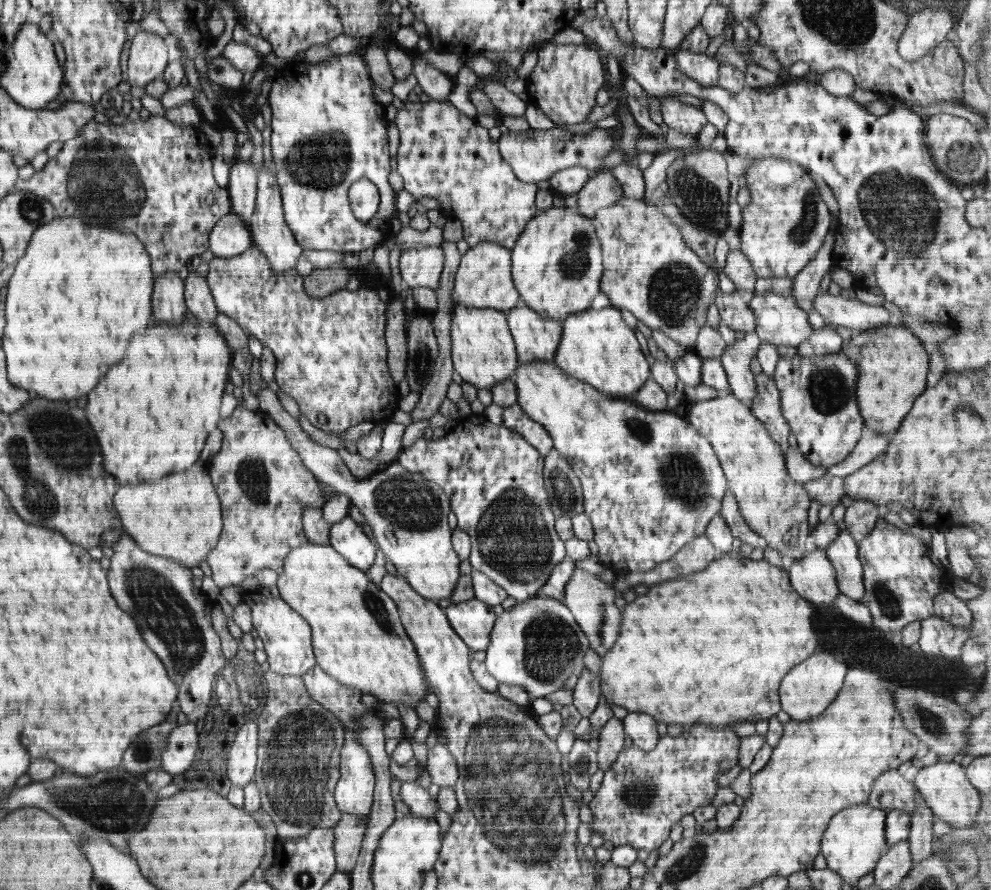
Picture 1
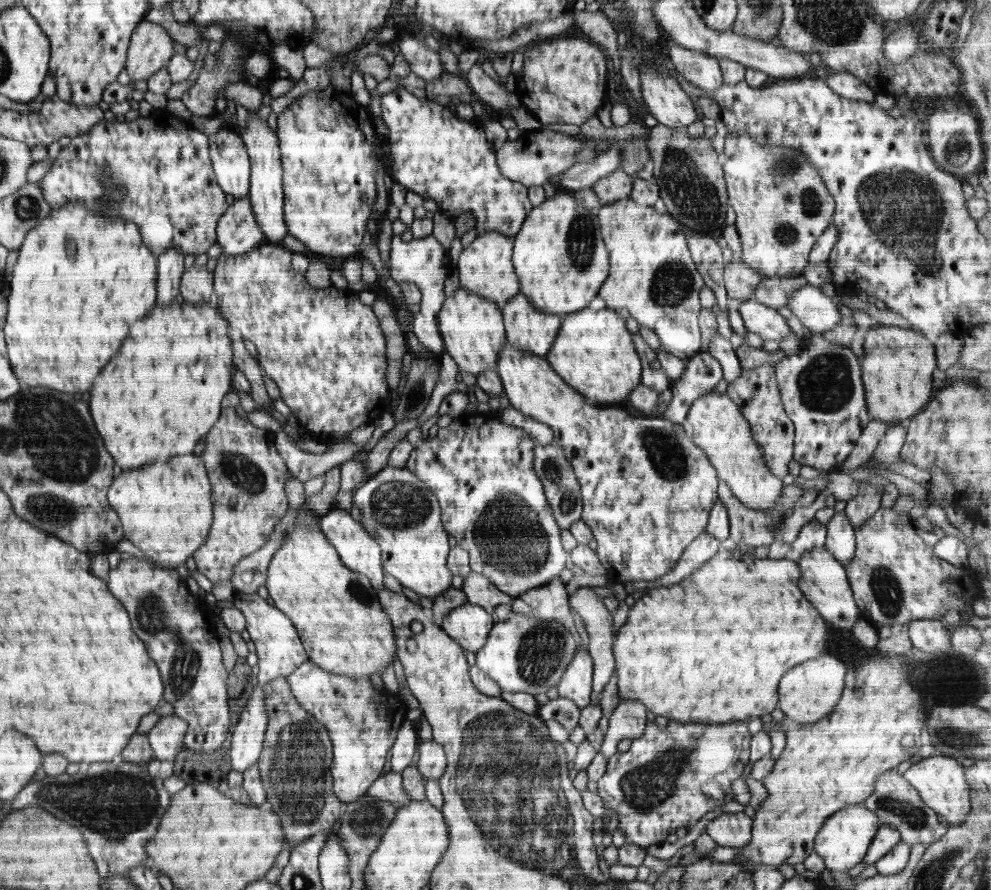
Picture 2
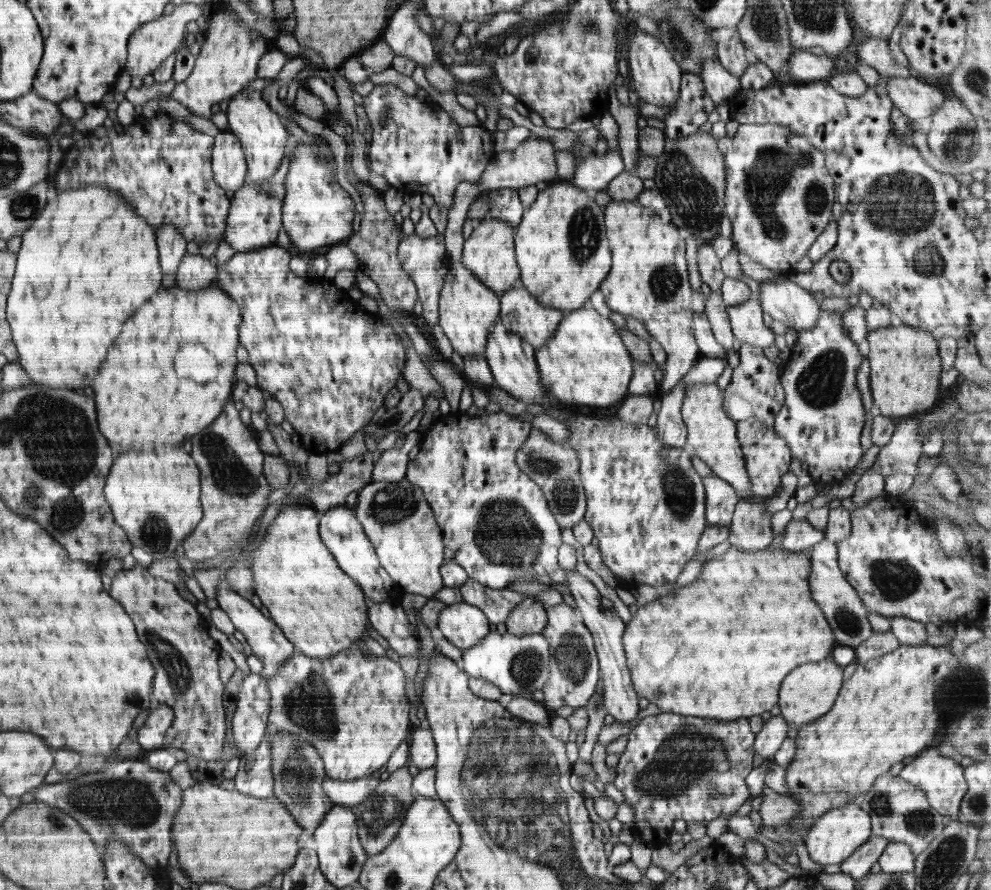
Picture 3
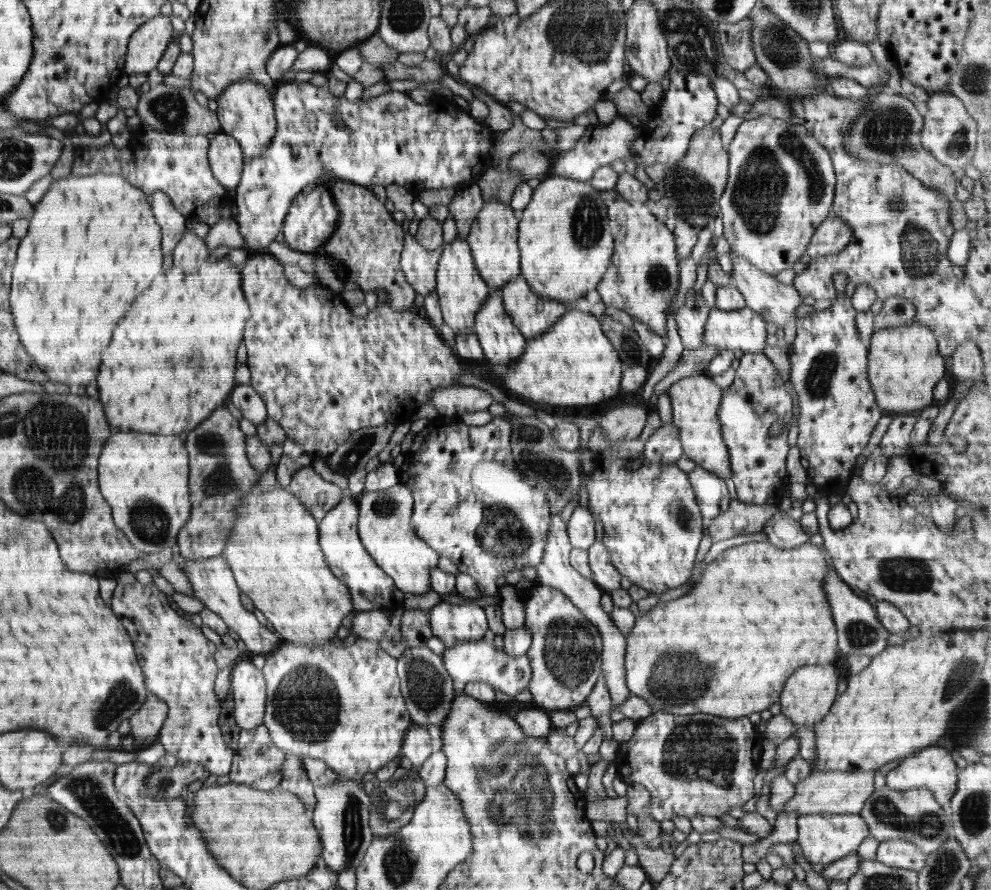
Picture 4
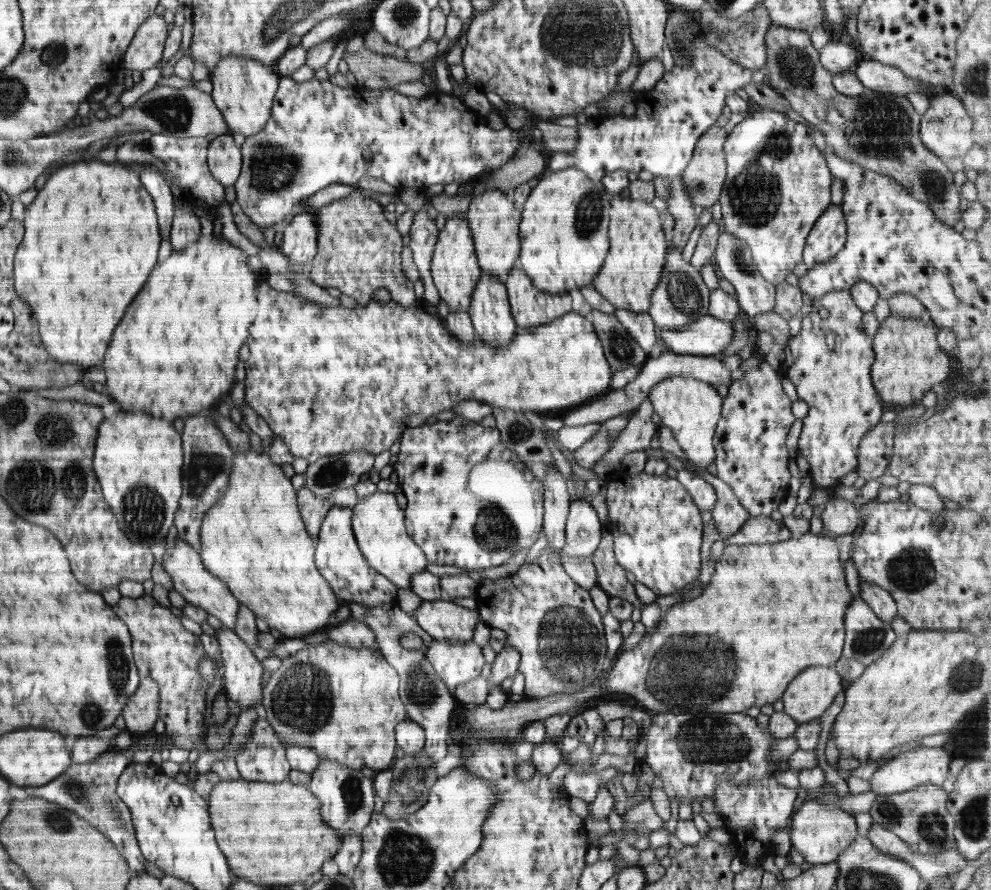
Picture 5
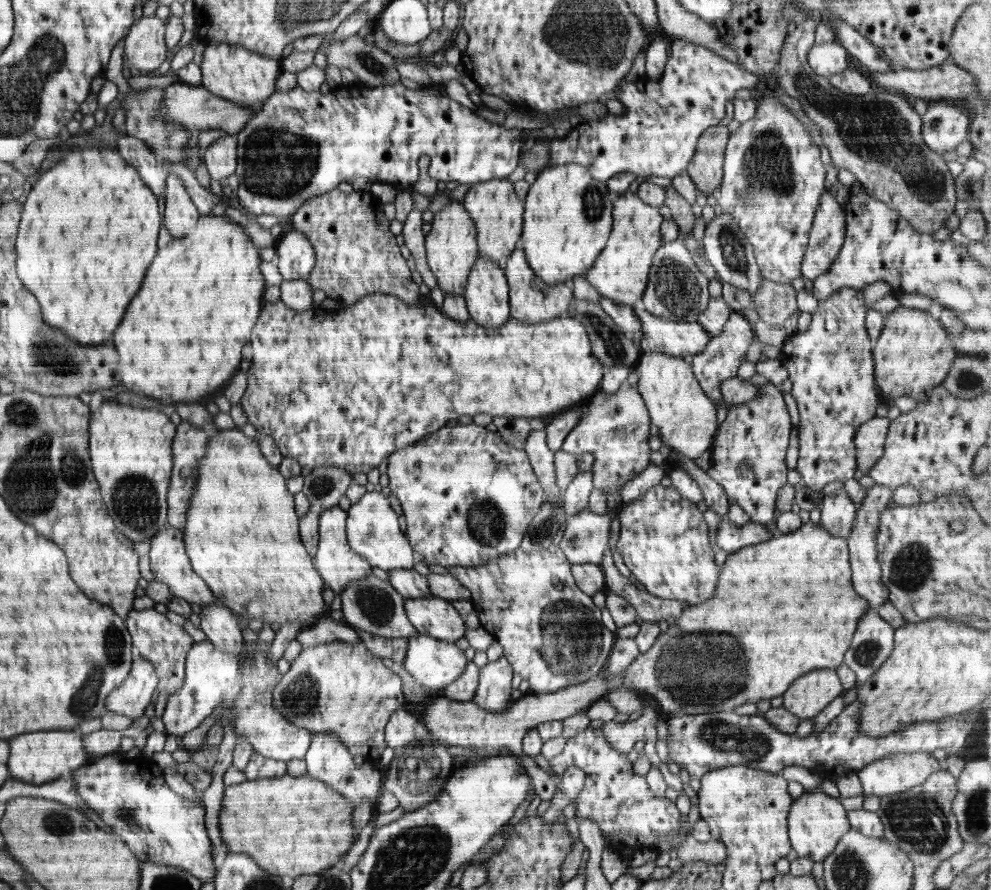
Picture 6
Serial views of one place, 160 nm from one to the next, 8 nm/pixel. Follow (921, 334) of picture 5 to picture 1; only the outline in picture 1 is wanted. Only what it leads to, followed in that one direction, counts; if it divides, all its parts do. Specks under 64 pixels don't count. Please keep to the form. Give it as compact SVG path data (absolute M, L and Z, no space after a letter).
M884 325L883 327L877 327L876 330L856 333L856 338L852 337L850 341L843 345L842 353L852 362L855 362L857 369L860 370L860 382L864 380L864 372L868 368L872 372L870 374L870 382L864 380L866 386L862 386L862 384L856 386L856 400L865 426L878 434L894 434L899 429L904 417L910 412L918 396L922 395L927 388L926 374L929 372L929 357L920 339L910 331L910 329L899 327L898 325Z

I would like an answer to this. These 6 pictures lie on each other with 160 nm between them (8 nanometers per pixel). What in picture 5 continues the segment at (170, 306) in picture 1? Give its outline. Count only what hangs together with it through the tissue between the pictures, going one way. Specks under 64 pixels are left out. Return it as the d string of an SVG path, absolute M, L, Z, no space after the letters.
M144 166L140 170L142 174L141 182L145 185L146 190L149 191L150 196L153 197L155 211L158 212L157 220L160 228L161 238L170 240L170 231L172 226L172 219L174 218L174 198L170 185L166 178L156 168Z

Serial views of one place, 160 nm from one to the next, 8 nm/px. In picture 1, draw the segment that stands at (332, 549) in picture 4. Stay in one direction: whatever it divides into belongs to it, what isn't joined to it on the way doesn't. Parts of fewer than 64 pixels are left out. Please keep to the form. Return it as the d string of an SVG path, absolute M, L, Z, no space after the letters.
M352 518L332 524L329 532L330 542L348 564L366 572L376 558L374 542L362 531L362 526Z

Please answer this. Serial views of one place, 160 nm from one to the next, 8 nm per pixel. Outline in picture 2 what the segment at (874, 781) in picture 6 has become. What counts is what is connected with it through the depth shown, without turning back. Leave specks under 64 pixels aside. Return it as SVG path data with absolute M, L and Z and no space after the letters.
M942 755L923 758L904 772L903 777L916 788L927 808L943 816L950 825L966 820L966 815L973 809L970 803L970 788L965 777L966 763Z

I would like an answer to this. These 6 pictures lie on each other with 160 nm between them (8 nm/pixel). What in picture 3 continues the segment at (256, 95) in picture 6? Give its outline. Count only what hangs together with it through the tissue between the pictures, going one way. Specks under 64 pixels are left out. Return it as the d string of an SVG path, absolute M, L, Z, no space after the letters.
M244 91L234 95L229 100L226 114L229 132L234 132L240 139L247 162L249 182L260 184L277 174L289 148L286 143L289 133L282 118L264 100L262 92Z

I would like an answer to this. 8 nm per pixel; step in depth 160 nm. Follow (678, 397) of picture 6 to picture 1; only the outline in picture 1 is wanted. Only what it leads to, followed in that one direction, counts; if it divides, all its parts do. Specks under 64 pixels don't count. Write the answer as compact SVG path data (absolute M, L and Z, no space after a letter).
M723 394L709 400L693 401L686 419L712 445L727 478L728 489L735 496L739 511L750 529L763 536L768 548L778 551L782 557L789 556L795 560L802 558L807 552L806 540L810 535L808 509L812 498L804 490L803 483L794 482L790 478L780 445L770 438L762 421L752 414L750 406L733 394Z

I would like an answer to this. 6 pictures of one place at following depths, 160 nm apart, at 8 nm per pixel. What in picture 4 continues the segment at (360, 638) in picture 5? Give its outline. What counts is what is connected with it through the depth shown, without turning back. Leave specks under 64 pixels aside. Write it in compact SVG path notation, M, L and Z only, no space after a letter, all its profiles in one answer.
M380 609L355 612L350 633L374 641L382 639L394 641L399 638L399 633L396 628L392 627L388 615L384 615Z

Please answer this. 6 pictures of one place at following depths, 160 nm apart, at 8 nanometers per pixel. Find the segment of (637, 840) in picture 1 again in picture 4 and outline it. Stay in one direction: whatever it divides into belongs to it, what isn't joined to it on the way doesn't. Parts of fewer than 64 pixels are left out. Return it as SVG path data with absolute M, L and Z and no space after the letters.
M652 712L637 723L629 742L619 744L614 762L618 776L626 784L637 783L649 791L651 815L659 823L673 816L690 818L698 814L717 817L726 814L730 807L744 807L756 798L753 783L759 769L763 742L748 717L729 719L702 713L674 715Z

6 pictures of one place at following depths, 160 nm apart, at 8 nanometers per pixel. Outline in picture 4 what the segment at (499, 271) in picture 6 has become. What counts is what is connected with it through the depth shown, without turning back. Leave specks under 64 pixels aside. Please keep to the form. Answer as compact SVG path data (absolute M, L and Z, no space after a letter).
M490 289L486 304L476 316L475 333L483 348L485 362L492 366L508 366L524 352L527 338L518 331L504 312L499 289Z

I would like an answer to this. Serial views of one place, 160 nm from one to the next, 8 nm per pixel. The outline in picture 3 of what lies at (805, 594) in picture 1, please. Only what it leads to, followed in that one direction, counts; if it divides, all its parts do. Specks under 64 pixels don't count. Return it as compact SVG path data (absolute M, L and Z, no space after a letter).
M824 539L814 545L810 550L811 575L810 590L812 598L822 608L826 620L830 622L830 628L834 631L836 645L850 646L855 649L862 642L866 642L872 636L872 627L867 617L867 608L858 596L857 590L845 579L840 570L837 558L837 544Z

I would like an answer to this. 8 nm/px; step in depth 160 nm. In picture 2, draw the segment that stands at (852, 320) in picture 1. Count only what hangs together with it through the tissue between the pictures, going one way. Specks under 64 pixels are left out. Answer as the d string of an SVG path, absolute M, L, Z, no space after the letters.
M811 285L792 292L786 304L806 329L816 333L826 333L842 322L838 305L833 298L824 296L820 287Z

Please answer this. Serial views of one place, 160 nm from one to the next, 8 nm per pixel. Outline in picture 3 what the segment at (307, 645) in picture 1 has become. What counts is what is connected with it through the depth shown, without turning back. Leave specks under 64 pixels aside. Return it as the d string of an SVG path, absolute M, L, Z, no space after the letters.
M227 578L217 586L215 599L218 602L218 607L228 613L230 620L234 623L235 630L244 634L254 656L262 661L264 669L262 669L260 674L266 680L274 676L294 652L298 652L273 619L268 619L262 609L254 607L250 600L246 600L245 597L234 592Z

